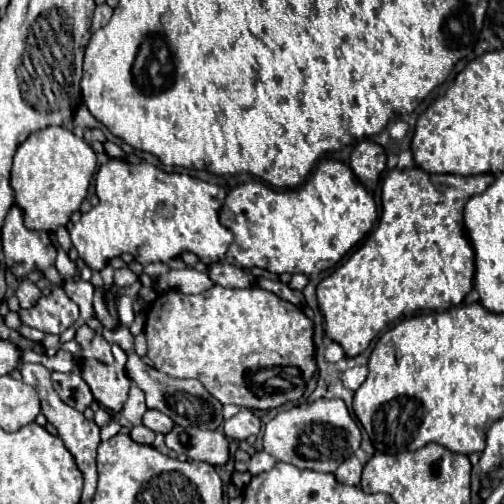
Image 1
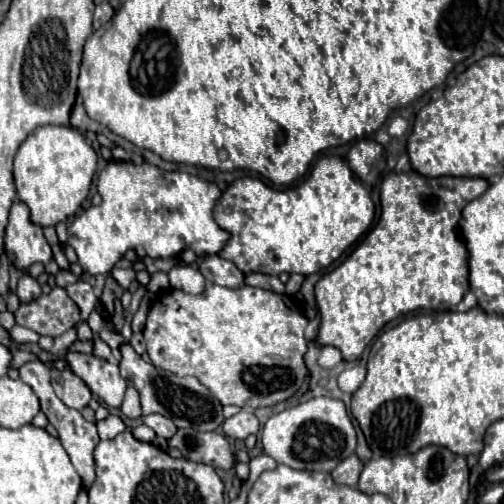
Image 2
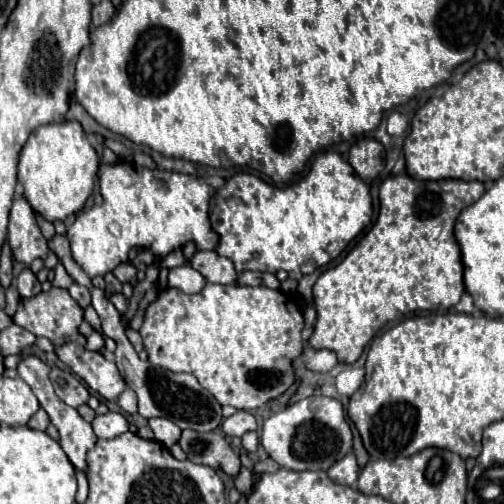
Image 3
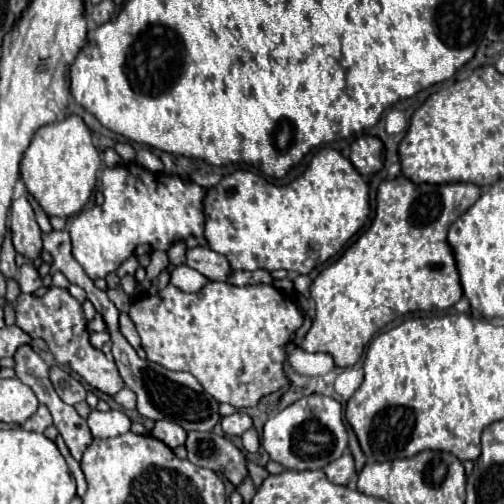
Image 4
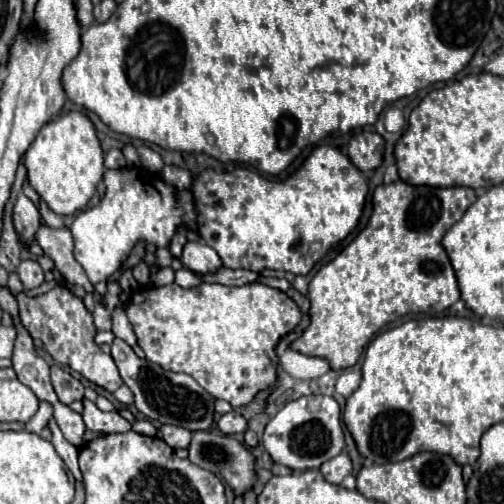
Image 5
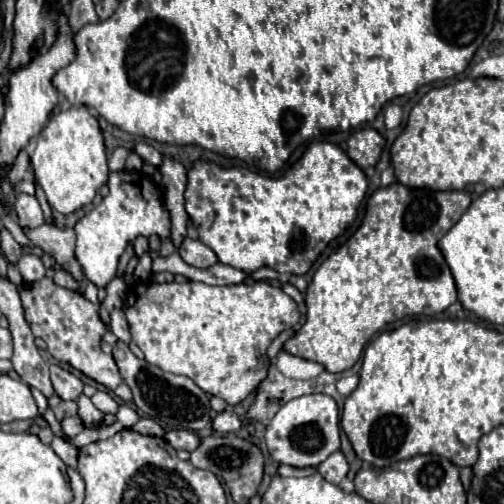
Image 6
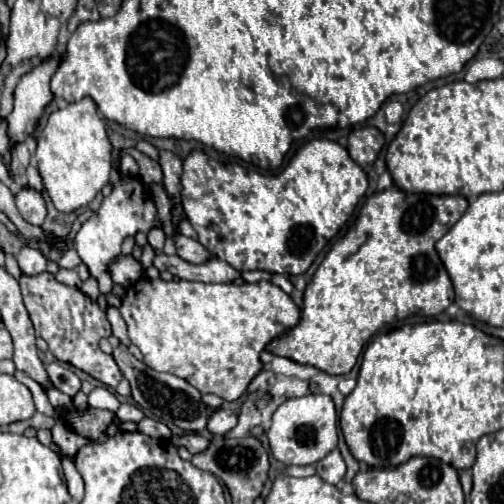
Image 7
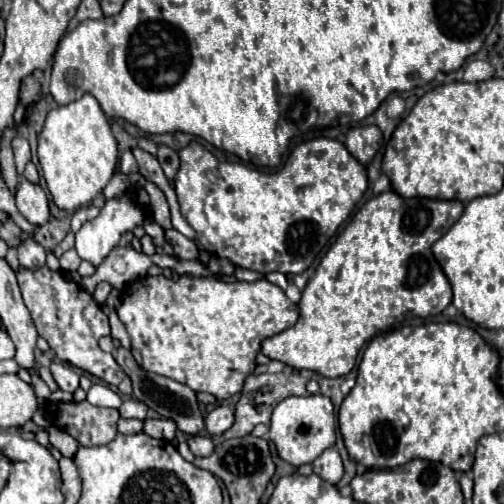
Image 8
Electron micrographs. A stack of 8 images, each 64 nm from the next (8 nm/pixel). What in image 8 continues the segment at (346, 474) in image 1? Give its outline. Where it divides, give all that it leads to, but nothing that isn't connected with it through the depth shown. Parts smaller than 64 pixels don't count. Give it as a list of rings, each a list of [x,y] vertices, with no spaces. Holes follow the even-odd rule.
[[[328,448],[322,456],[318,456],[312,462],[312,468],[314,468],[314,474],[318,474],[322,480],[330,484],[338,484],[344,474],[344,466],[336,448]]]

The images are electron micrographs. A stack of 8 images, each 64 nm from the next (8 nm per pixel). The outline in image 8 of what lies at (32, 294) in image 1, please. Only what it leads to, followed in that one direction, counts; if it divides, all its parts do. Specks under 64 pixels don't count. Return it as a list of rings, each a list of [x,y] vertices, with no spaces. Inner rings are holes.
[[[28,238],[18,246],[18,260],[20,260],[20,266],[28,270],[42,268],[46,264],[46,250],[38,242]]]

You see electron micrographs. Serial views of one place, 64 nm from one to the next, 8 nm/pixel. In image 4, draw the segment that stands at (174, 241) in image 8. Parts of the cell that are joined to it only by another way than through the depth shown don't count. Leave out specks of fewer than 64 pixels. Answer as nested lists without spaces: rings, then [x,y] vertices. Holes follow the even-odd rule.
[[[196,246],[196,248],[188,250],[186,266],[198,270],[208,280],[216,280],[216,282],[226,282],[232,272],[226,256],[220,256],[218,252],[210,250],[208,246]]]

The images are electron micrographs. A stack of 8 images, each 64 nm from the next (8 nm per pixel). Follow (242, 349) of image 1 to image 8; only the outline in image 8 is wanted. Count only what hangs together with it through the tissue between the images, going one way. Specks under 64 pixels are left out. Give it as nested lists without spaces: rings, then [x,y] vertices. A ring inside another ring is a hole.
[[[146,276],[124,292],[118,316],[128,328],[132,346],[142,354],[144,370],[174,378],[196,392],[214,394],[218,400],[228,400],[242,392],[244,380],[254,372],[262,342],[296,324],[298,306],[266,278],[256,282],[220,282],[216,278],[180,276],[178,280],[168,280],[164,276]]]

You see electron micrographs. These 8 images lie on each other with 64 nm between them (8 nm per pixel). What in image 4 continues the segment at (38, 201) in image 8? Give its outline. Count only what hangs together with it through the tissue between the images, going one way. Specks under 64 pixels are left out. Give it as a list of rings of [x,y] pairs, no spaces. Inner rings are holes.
[[[20,196],[12,202],[10,232],[12,244],[18,254],[22,254],[28,260],[34,260],[42,254],[42,232],[34,220],[34,212],[26,196]]]

